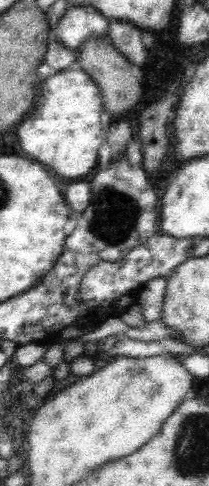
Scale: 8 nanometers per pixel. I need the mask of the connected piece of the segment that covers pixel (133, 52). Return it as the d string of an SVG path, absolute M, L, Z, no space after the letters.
M114 21L110 23L109 39L112 46L122 54L130 64L139 67L141 70L146 65L149 51L142 42L142 31L131 23Z

